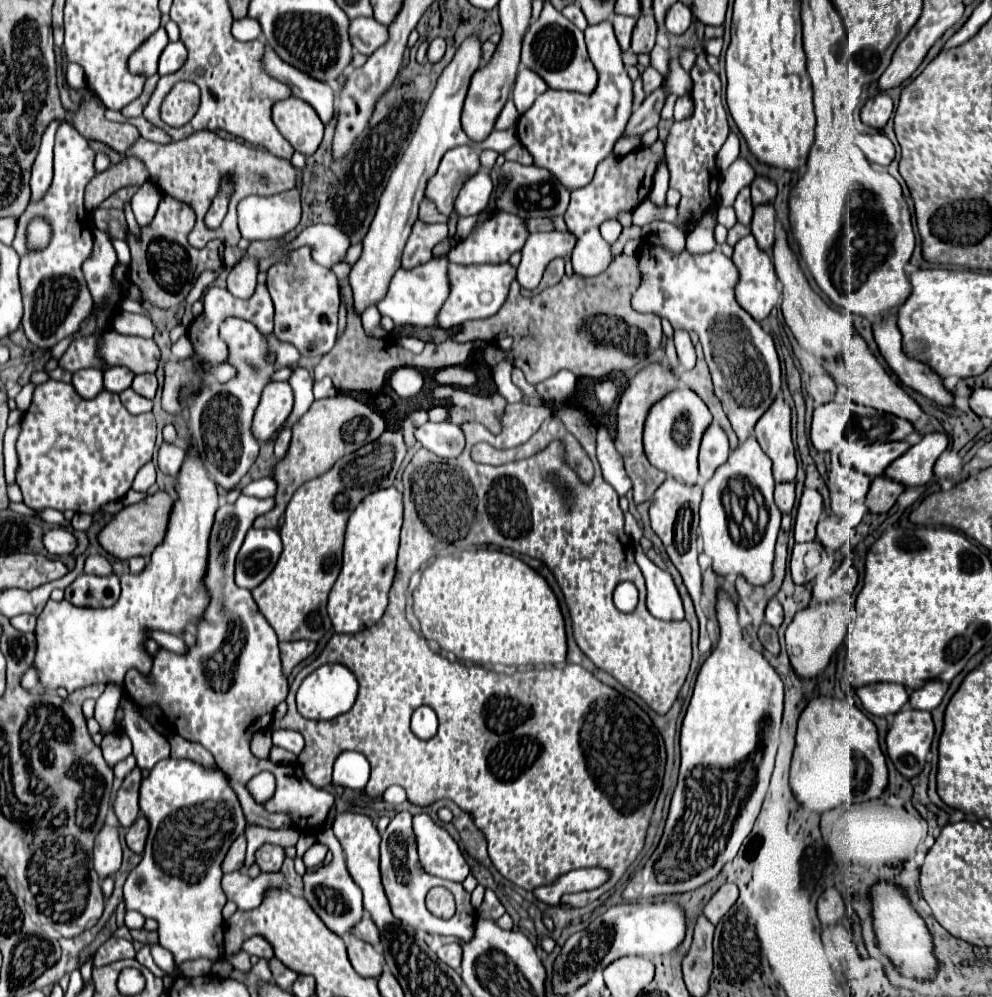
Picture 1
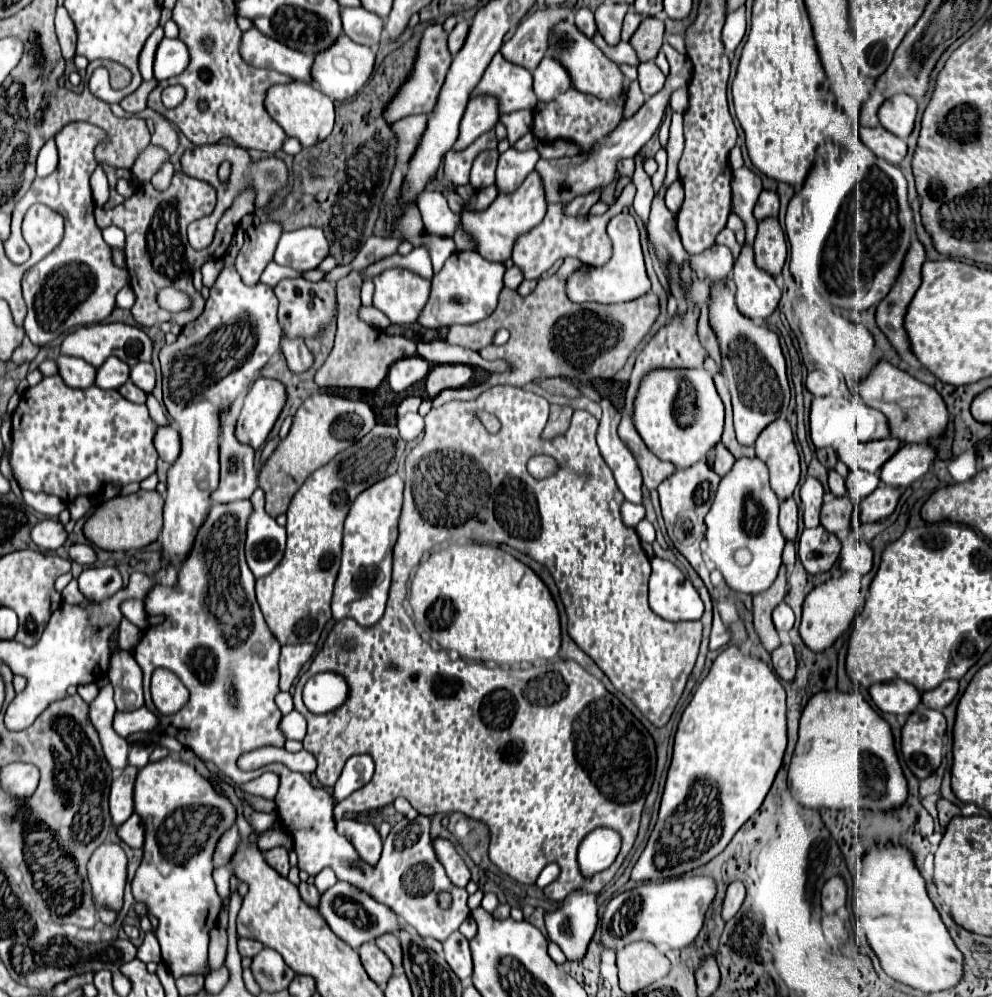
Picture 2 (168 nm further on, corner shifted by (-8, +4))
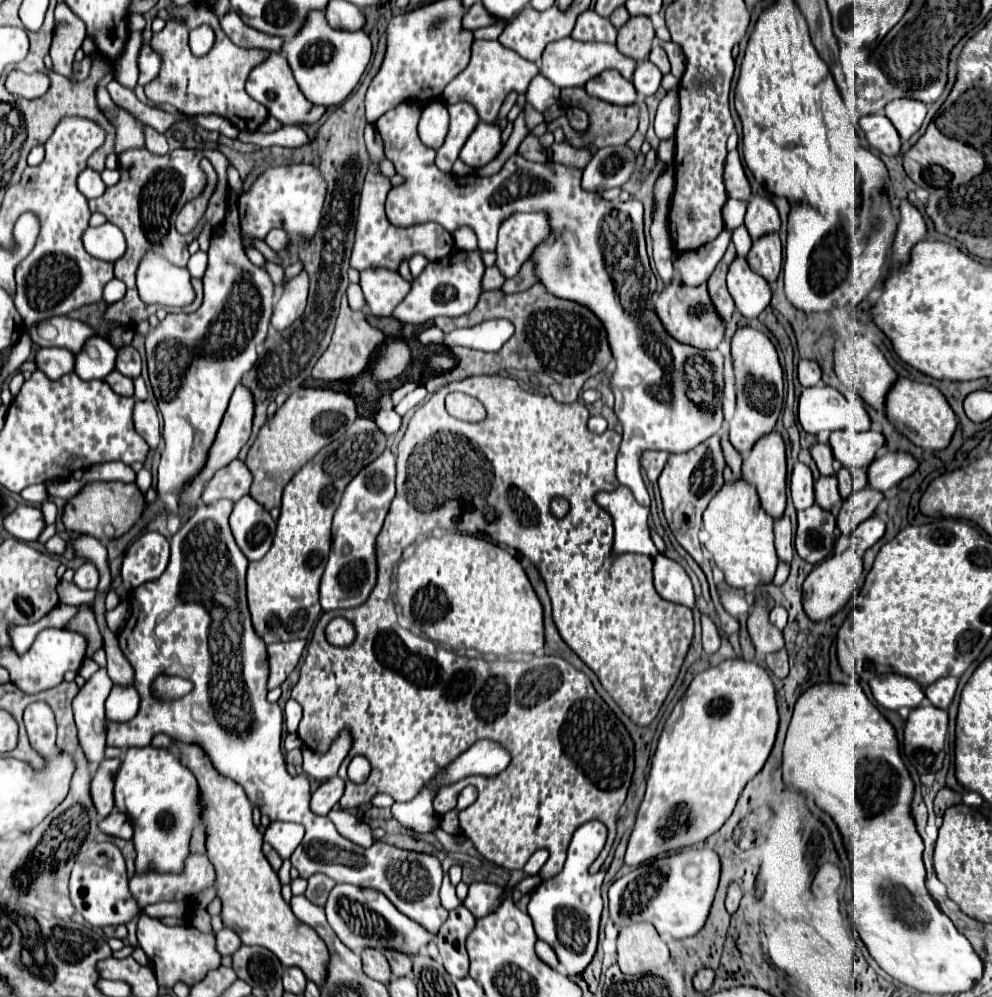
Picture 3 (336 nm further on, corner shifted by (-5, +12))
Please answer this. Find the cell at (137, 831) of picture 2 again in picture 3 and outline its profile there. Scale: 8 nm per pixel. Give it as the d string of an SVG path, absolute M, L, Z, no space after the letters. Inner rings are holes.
M113 810L107 818L103 818L99 822L99 830L105 832L107 836L115 836L115 838L123 838L123 840L131 840L131 836L133 836L131 822L127 820L127 816L123 816L117 810Z

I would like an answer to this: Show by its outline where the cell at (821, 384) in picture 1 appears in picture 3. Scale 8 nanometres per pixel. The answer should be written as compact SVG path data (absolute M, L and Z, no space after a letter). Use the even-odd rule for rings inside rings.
M799 360L797 364L797 378L803 388L817 386L821 382L821 368L813 360Z

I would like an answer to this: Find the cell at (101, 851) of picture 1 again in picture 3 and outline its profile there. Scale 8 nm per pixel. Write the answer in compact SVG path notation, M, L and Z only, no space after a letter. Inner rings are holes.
M111 842L93 844L85 852L81 852L75 860L71 878L69 878L69 898L75 910L95 928L105 926L121 926L133 920L137 914L143 912L143 908L137 904L133 894L127 886L127 870L121 850Z

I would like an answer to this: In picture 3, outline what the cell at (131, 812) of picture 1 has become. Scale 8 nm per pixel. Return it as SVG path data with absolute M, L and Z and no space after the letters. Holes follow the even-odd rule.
M119 758L103 760L91 778L89 794L91 794L93 806L99 814L99 818L109 816L111 810L115 808L115 804L113 804L113 778L115 778L115 770L119 770L119 764L121 764Z

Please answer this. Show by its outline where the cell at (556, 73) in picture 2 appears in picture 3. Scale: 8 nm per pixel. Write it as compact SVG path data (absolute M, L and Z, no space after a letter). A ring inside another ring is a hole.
M565 36L565 38L559 38L545 46L541 74L545 78L549 78L555 86L567 88L567 86L585 86L591 78L599 76L599 72L603 72L603 70L617 70L617 72L621 72L623 78L631 80L635 66L637 66L637 60L623 56L615 44L579 42L579 40L573 40L571 36Z

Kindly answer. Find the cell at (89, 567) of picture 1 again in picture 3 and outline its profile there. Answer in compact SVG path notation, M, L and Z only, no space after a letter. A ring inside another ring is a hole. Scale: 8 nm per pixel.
M53 536L53 538L49 538L47 542L45 542L45 550L49 552L49 554L63 554L63 550L67 548L67 542L63 540L63 538L59 538L59 536Z

